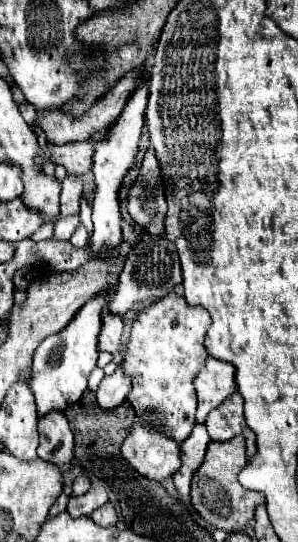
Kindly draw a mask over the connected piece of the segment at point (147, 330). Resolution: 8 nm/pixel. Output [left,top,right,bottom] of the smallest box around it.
[120,293,212,443]

